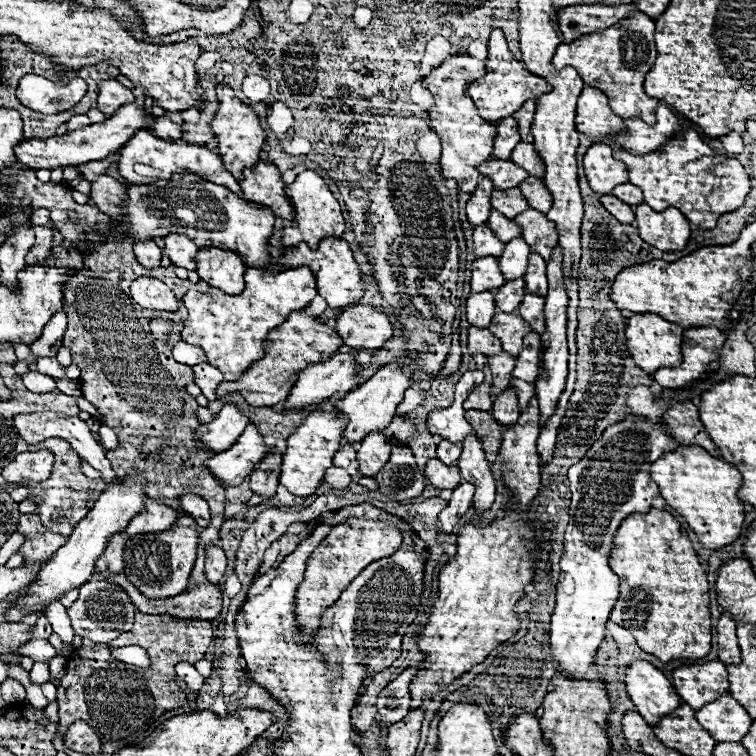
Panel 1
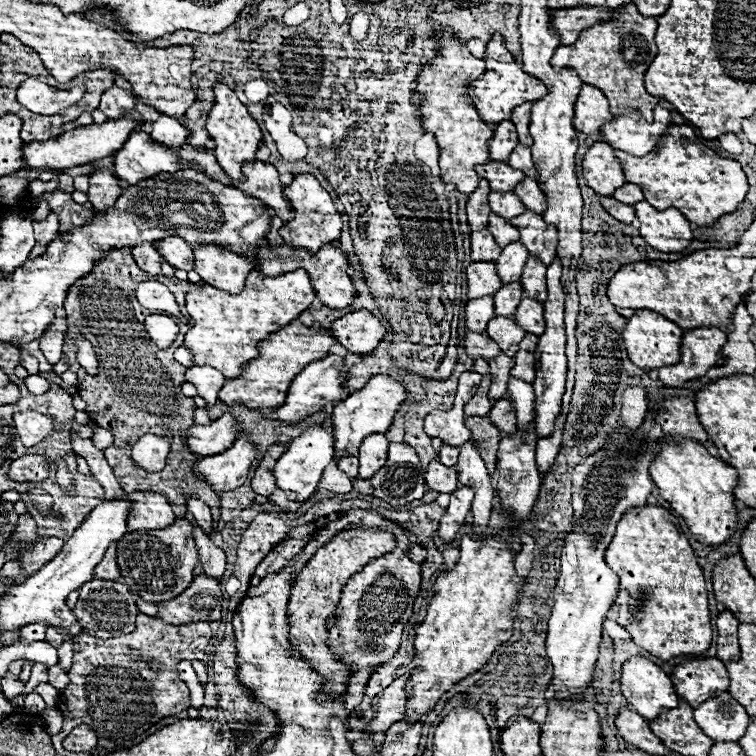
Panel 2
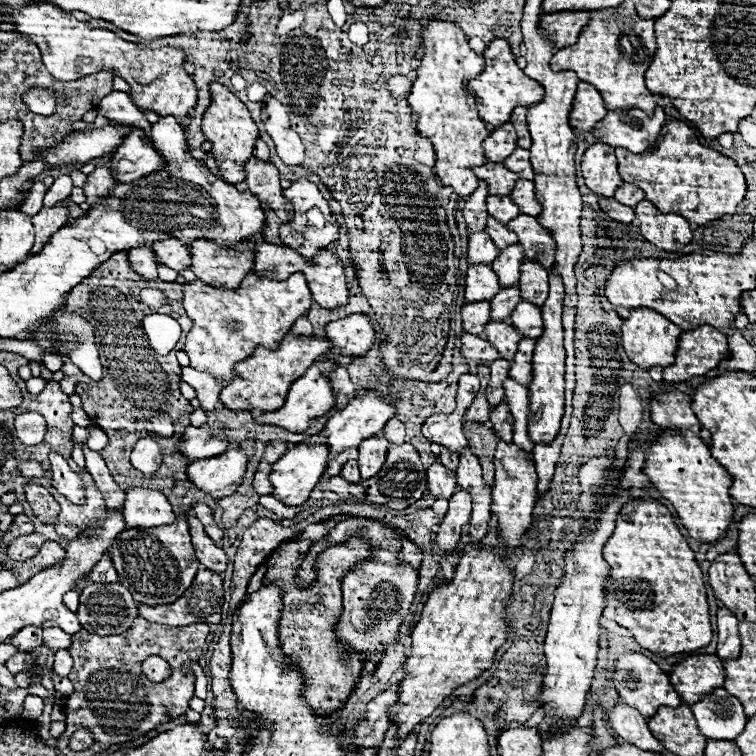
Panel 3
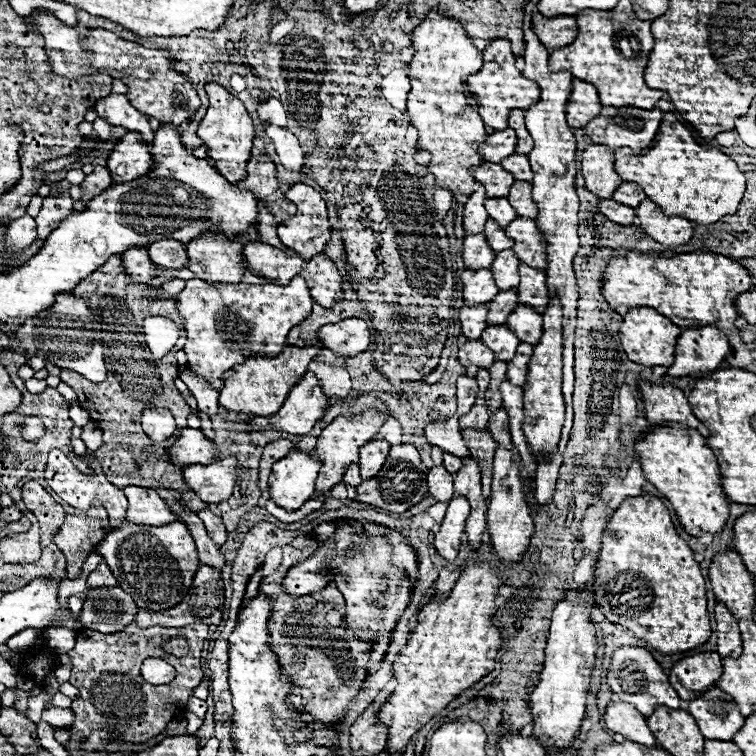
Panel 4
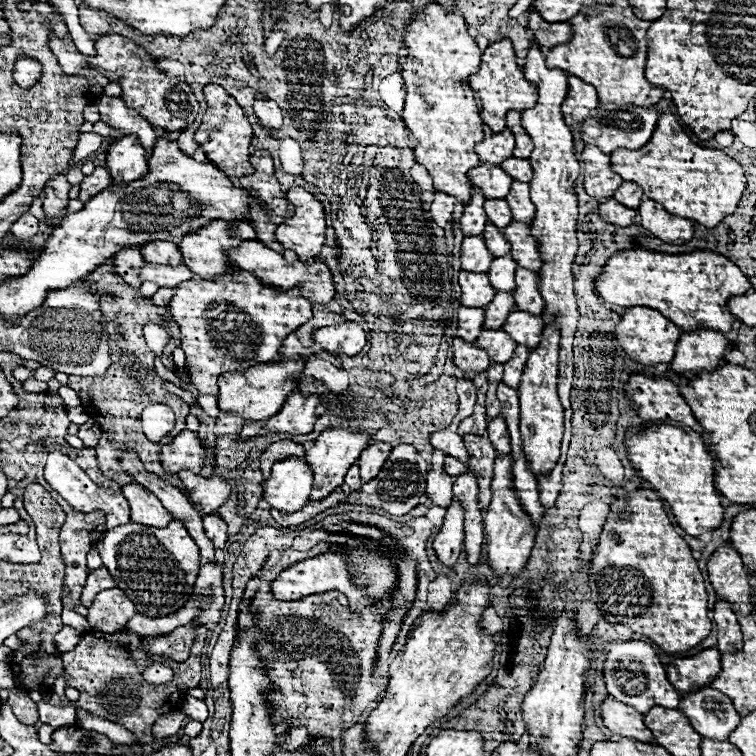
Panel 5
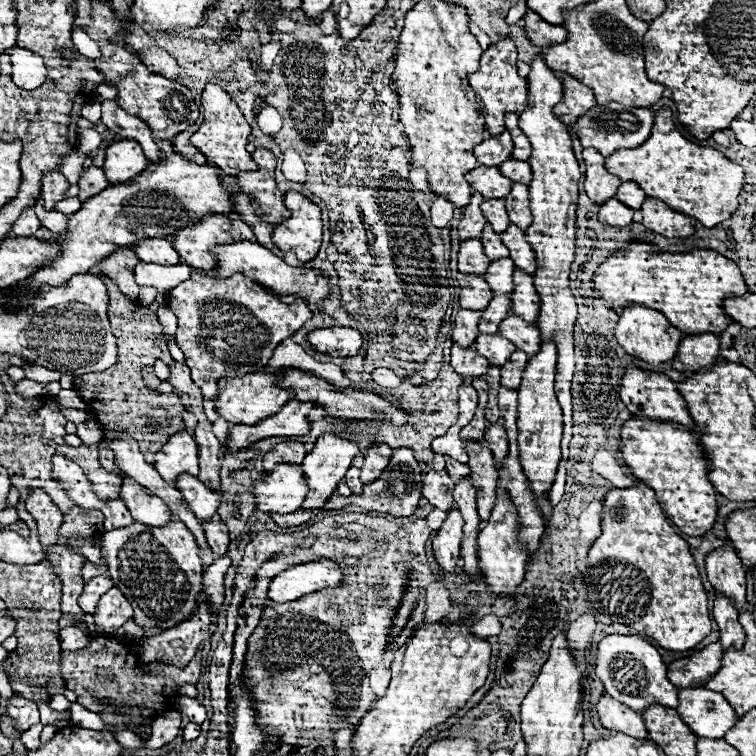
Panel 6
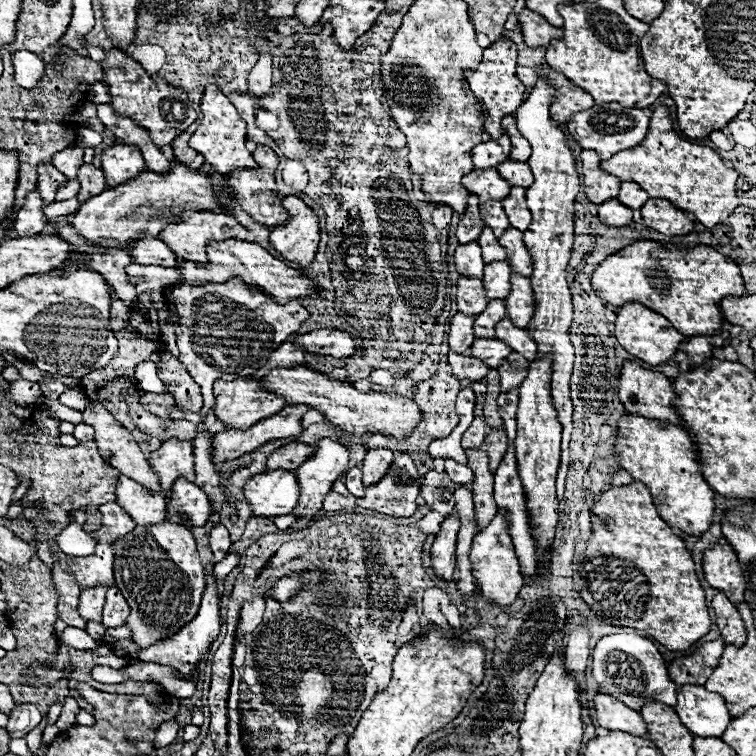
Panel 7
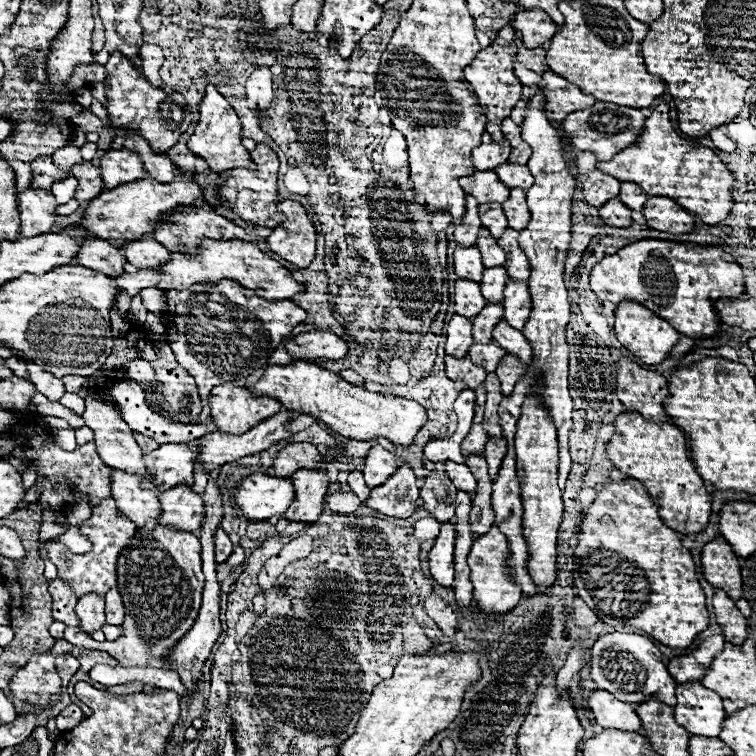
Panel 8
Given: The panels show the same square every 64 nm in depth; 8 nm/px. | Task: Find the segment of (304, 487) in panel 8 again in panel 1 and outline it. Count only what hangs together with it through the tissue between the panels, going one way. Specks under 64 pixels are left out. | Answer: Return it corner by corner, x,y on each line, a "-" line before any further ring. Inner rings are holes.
390,364
380,368
368,382
358,386
356,390
348,392
342,400
336,400
336,408
348,416
348,424
344,428
344,440
342,446
358,444
368,432
380,432
380,428
388,426
388,420
392,420
396,406
402,402
406,388
410,386
410,376
402,372
398,364

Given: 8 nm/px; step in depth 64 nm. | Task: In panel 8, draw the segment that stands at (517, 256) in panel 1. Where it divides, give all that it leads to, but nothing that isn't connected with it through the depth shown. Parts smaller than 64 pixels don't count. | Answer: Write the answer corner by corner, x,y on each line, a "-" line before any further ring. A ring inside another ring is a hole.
494,266
494,268
486,268
484,270
484,278
480,282
480,288
482,288
482,296
486,298
486,302
500,302
502,300
502,290
508,282
508,274
506,274
506,268
504,266

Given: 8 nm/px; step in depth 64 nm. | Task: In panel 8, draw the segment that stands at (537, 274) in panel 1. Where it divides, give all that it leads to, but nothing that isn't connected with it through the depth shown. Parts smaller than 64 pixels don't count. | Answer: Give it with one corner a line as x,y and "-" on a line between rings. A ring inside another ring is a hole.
508,282
504,288
504,320
516,328
522,330
524,322
530,316
530,292
528,292
528,284
526,282

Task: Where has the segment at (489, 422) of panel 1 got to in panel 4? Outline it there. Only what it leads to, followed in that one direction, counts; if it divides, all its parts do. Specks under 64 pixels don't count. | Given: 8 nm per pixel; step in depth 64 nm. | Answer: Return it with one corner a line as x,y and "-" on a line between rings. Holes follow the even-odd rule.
468,428
462,432
466,448
470,450
472,460
476,460
476,464
480,464
480,472
482,472
482,490
484,490
484,498
490,498
490,480
492,480
492,458
494,452
498,448
498,444
492,440
492,436
488,434
488,430
474,430

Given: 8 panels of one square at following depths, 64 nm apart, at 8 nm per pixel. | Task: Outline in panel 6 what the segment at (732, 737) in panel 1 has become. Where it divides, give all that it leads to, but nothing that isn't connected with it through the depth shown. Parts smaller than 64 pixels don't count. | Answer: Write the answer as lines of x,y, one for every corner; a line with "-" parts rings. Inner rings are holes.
702,686
680,690
678,700
676,712
700,738
724,738
738,718
724,696

